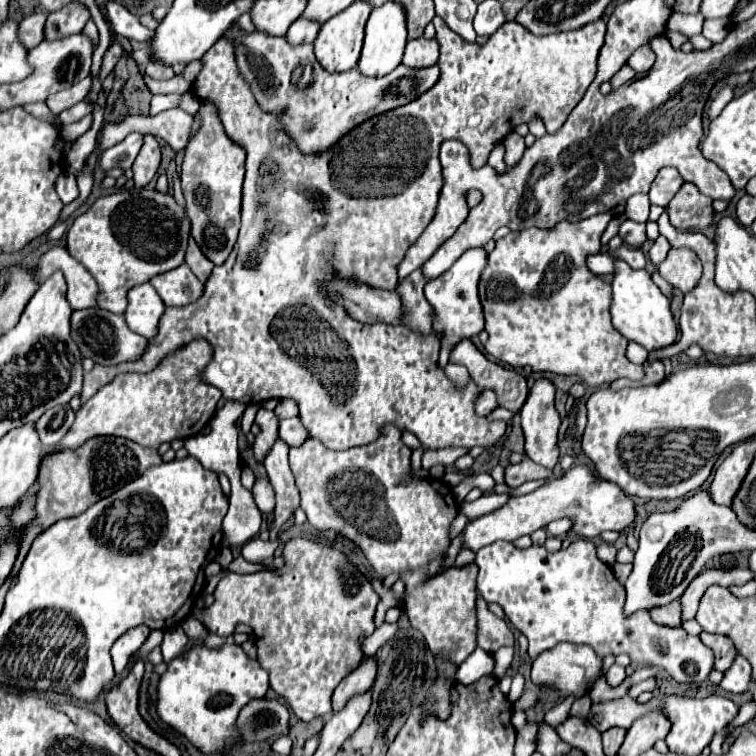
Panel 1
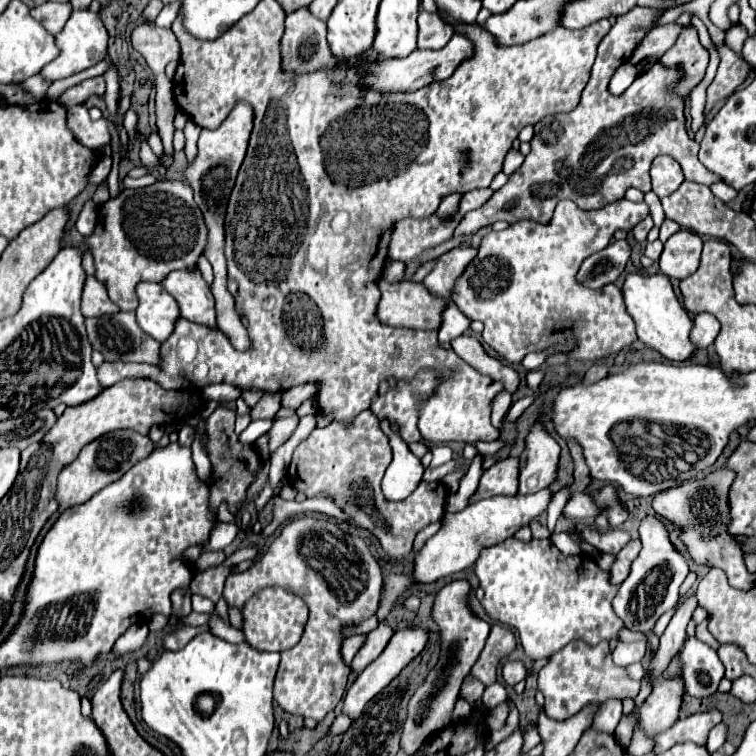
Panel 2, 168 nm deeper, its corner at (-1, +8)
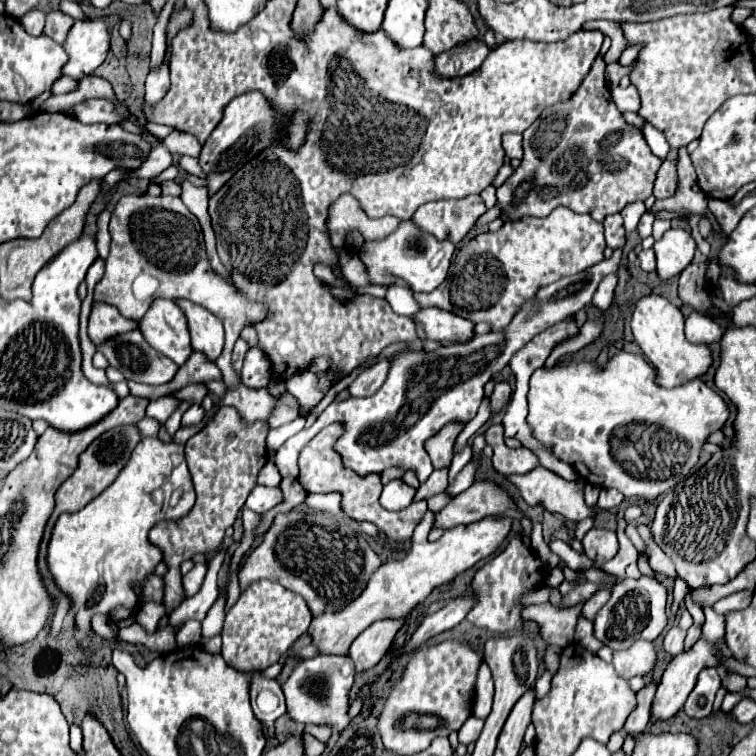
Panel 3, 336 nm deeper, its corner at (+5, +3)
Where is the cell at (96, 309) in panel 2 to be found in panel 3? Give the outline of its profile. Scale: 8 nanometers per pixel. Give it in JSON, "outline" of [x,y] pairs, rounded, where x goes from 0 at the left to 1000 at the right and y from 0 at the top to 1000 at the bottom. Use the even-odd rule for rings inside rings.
{"outline":[[[124,399],[122,415],[116,423],[116,447],[124,458],[135,458],[143,452],[143,447],[151,447],[153,442],[167,442],[169,437],[183,434],[183,423],[167,423],[151,405]]]}

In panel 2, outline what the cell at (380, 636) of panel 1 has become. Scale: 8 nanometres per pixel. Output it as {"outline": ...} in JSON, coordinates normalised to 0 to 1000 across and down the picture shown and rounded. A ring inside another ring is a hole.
{"outline":[[[466,840],[452,851],[452,869],[458,877],[463,877],[466,869],[474,864],[479,848],[484,848],[484,840]]]}

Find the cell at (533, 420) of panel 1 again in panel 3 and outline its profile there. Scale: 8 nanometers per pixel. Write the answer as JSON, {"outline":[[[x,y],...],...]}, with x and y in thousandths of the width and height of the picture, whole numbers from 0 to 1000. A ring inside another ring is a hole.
{"outline":[[[712,616],[693,630],[669,630],[688,648],[698,669],[717,669],[730,680],[743,680],[757,690],[786,685],[788,677],[772,664],[772,638],[751,638]]]}

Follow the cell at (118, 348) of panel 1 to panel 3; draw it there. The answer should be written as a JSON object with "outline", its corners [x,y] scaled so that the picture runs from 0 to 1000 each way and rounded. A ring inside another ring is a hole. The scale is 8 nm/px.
{"outline":[[[183,437],[146,447],[130,463],[143,474],[146,484],[164,495],[167,503],[212,511],[222,508],[235,489],[225,474],[196,458]]]}

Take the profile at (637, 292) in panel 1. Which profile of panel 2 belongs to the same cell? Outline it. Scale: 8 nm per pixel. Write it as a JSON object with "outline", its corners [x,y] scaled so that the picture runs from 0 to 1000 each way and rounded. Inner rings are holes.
{"outline":[[[831,361],[828,372],[823,377],[825,403],[828,411],[836,417],[841,427],[841,440],[849,454],[857,459],[873,464],[881,475],[889,478],[905,478],[918,467],[918,456],[910,448],[910,440],[915,435],[915,425],[897,401],[886,369],[876,361],[870,364],[854,364],[854,361]]]}

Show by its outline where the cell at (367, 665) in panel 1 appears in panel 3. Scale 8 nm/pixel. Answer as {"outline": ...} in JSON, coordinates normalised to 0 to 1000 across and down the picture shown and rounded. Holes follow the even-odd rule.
{"outline":[[[511,817],[487,828],[463,854],[463,870],[471,878],[471,889],[495,884],[516,860],[524,836],[534,828],[537,817]]]}

